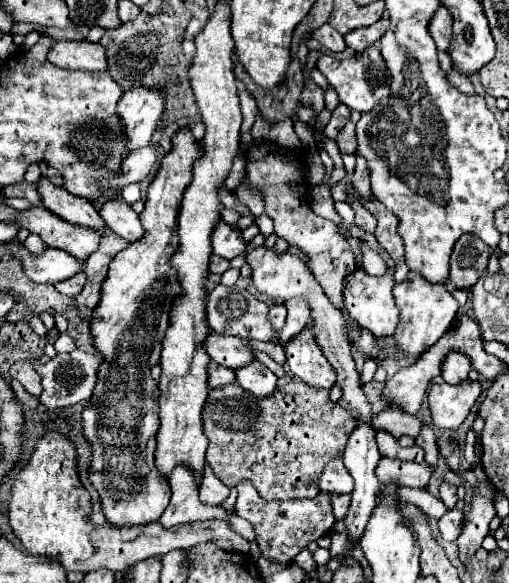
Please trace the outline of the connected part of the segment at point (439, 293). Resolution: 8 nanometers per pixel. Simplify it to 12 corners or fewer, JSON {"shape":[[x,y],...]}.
{"shape":[[409,271],[393,287],[397,349],[419,357],[449,329],[459,303]]}

